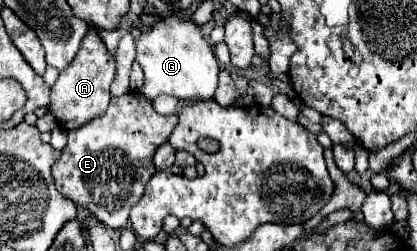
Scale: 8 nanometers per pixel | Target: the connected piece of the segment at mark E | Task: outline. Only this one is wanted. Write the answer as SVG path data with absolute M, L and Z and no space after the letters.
M129 92L119 98L113 96L103 116L67 132L67 144L53 164L57 190L93 212L105 226L125 228L129 210L137 204L149 176L155 172L153 154L159 144L167 142L175 126L177 116L157 114L143 94Z

